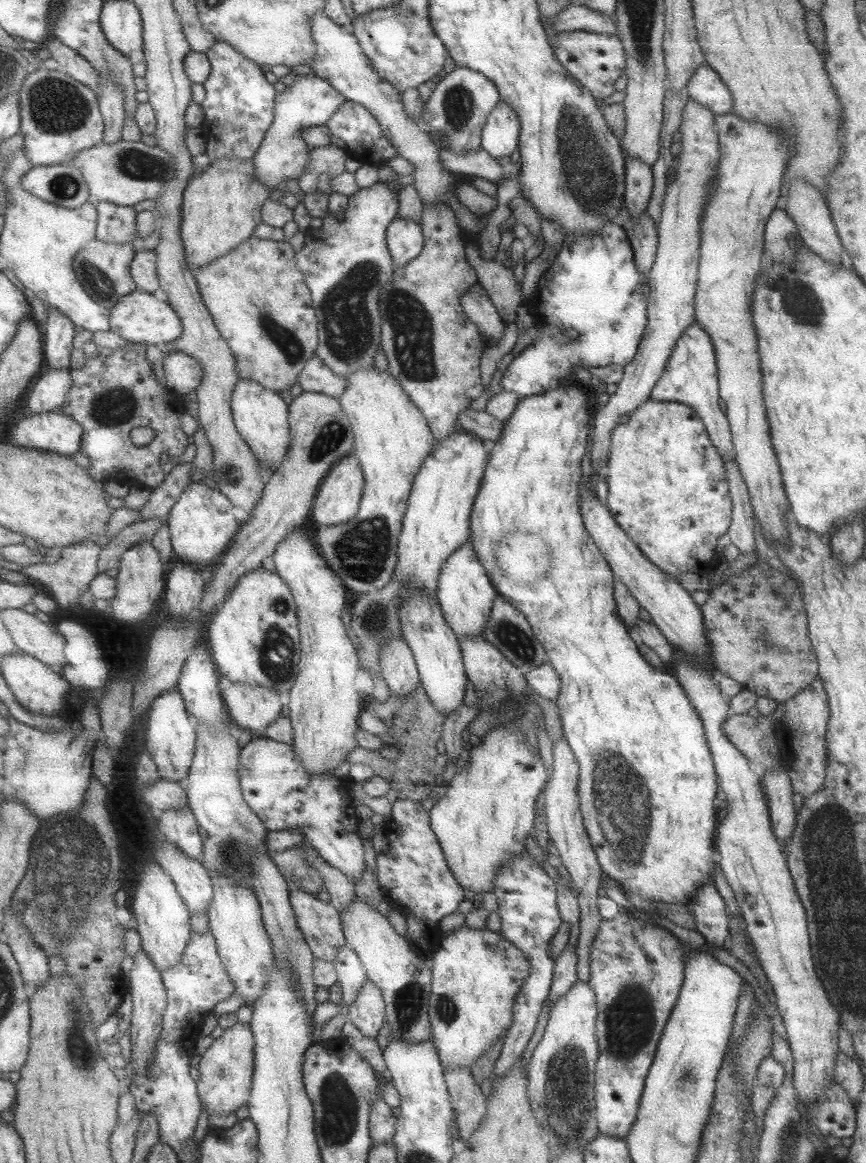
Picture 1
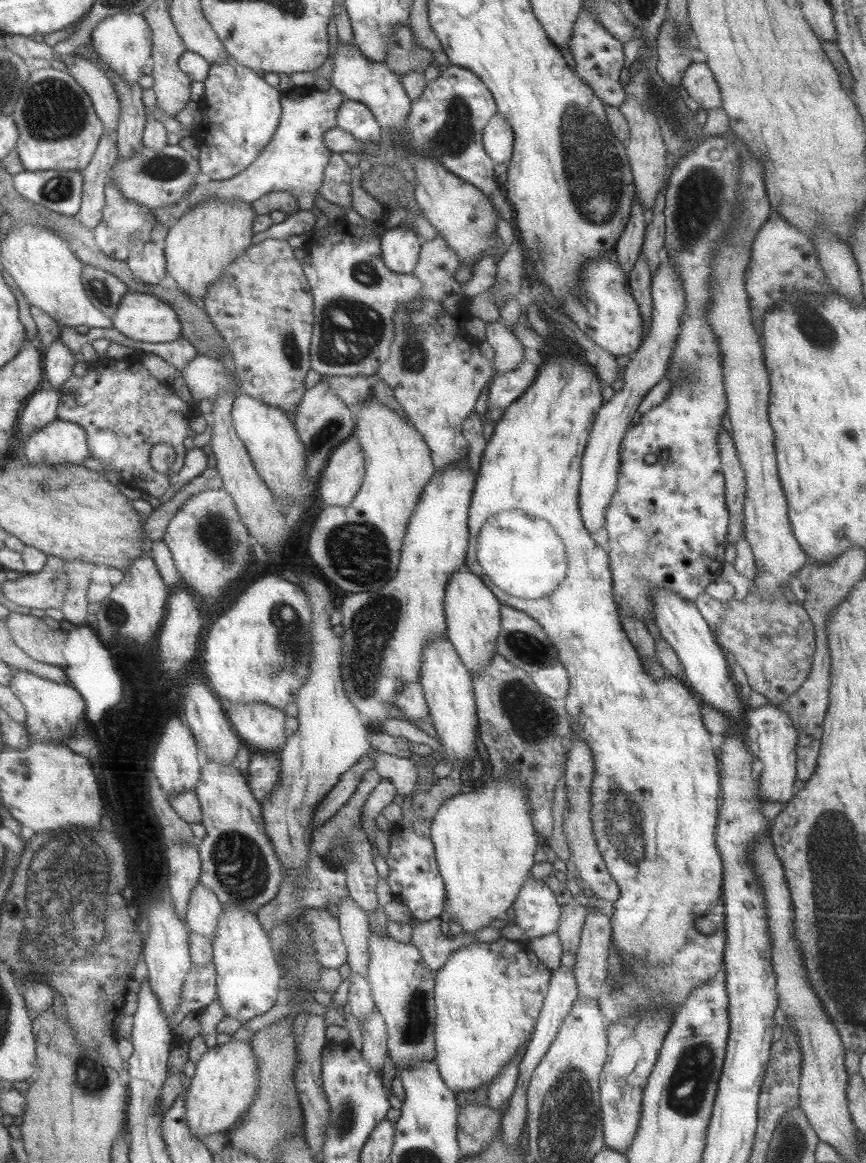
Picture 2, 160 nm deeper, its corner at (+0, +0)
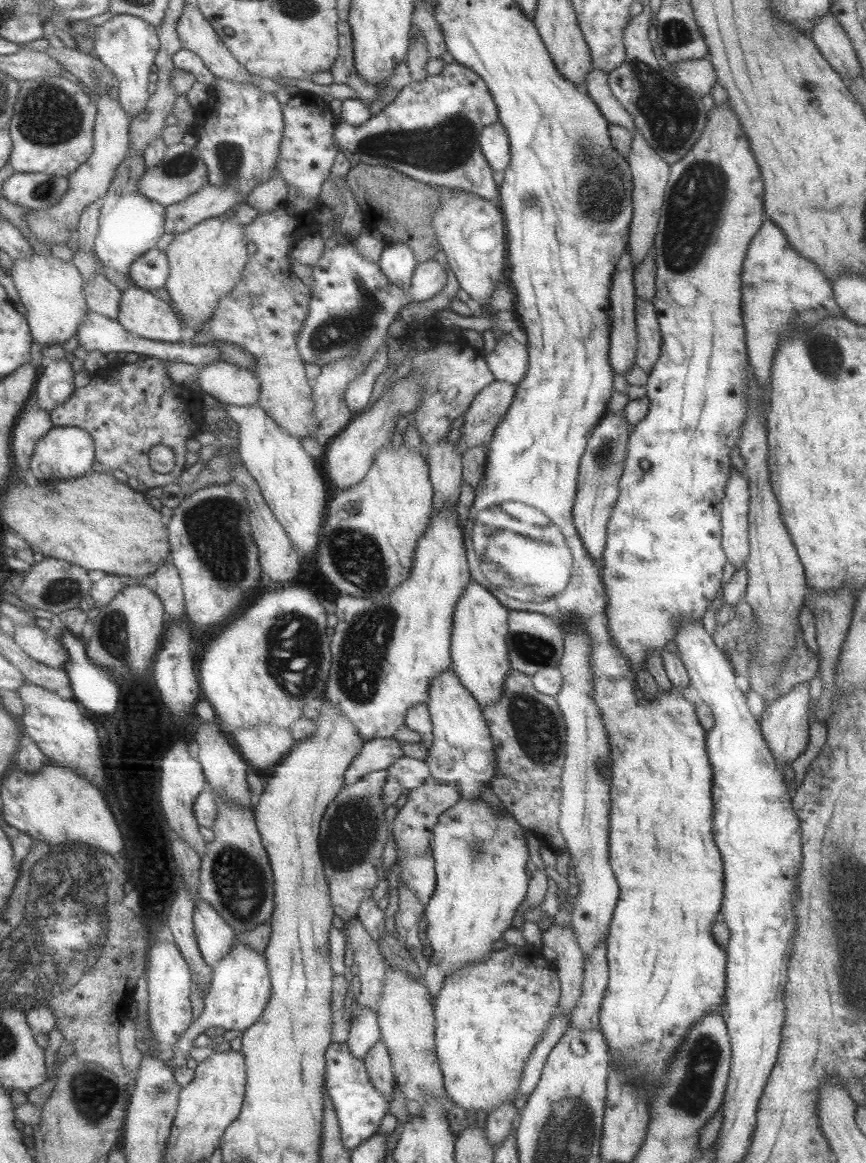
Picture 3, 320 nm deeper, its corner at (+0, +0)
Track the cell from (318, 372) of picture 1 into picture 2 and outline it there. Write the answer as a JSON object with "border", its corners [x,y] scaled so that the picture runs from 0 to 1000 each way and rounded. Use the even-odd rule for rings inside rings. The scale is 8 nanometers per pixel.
{"border":[[[372,322],[379,331],[385,334],[385,339],[391,341],[401,350],[415,347],[421,345],[421,342],[428,339],[428,325],[416,323],[381,323]]]}

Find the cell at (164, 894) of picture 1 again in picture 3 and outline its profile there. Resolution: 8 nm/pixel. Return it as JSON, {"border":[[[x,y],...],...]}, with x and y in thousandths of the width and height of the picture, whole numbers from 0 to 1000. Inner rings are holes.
{"border":[[[184,810],[173,815],[173,829],[170,837],[173,851],[173,867],[170,872],[174,873],[173,886],[177,886],[181,896],[203,899],[226,877],[223,875],[223,865],[221,865],[223,836],[219,829],[202,810],[200,812]]]}

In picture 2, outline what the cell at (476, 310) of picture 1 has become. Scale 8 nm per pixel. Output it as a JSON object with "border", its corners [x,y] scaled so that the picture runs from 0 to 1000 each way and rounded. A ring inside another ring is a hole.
{"border":[[[576,275],[565,278],[559,283],[561,289],[559,293],[567,297],[570,303],[568,316],[572,316],[574,322],[595,318],[603,308],[609,305],[605,298]]]}

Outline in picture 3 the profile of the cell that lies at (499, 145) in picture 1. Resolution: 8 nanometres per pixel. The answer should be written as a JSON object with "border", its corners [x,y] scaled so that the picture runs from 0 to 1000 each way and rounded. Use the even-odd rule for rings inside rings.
{"border":[[[576,105],[558,109],[552,117],[555,131],[569,147],[583,146],[589,138],[585,114]]]}

